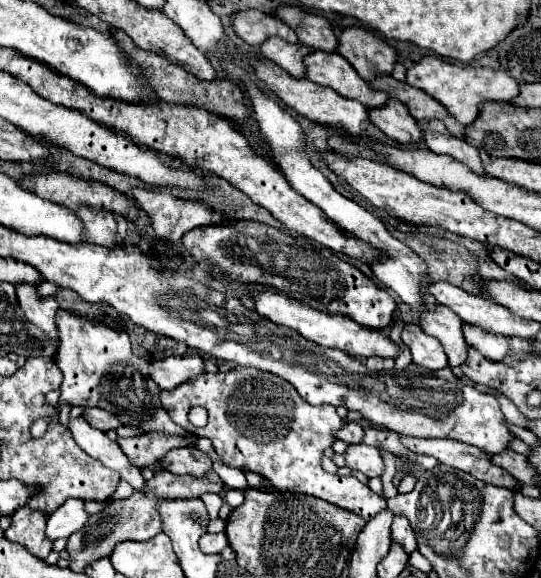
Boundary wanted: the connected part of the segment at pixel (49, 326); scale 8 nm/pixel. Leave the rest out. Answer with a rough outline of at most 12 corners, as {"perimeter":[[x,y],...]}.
{"perimeter":[[17,284],[17,300],[31,324],[57,336],[55,296],[37,284]]}

